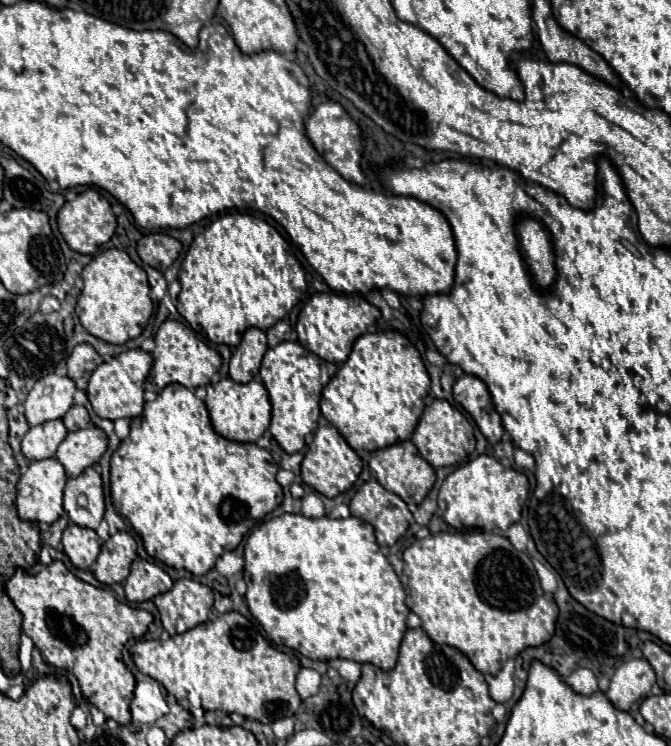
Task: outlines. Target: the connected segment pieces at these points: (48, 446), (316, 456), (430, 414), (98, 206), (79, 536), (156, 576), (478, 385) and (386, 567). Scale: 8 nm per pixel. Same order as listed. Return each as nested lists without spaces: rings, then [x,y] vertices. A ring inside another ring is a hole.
[[[50,420],[40,426],[30,428],[22,438],[22,452],[28,460],[54,458],[60,442],[66,438],[68,430],[62,420]]]
[[[322,426],[316,430],[308,452],[302,460],[302,480],[312,486],[316,492],[334,498],[346,490],[352,488],[352,484],[358,480],[362,472],[362,460],[360,456],[348,446],[348,442],[340,436],[340,432],[334,426]]]
[[[432,400],[432,404],[424,408],[424,414],[416,426],[416,432],[412,434],[412,442],[416,444],[420,456],[424,456],[424,460],[428,460],[428,464],[434,468],[458,466],[466,462],[476,450],[472,424],[460,410],[450,406],[446,400]]]
[[[86,190],[72,202],[66,202],[58,212],[58,230],[62,232],[68,246],[80,254],[96,254],[102,244],[106,244],[116,230],[116,216],[110,202],[96,190]]]
[[[72,522],[62,534],[62,546],[66,556],[76,568],[82,568],[82,570],[88,570],[96,562],[102,544],[104,544],[102,538],[94,530],[80,528]]]
[[[136,560],[128,578],[124,580],[124,592],[130,602],[144,602],[162,592],[168,592],[172,584],[172,578],[160,566],[148,560]]]
[[[462,374],[454,382],[454,400],[462,404],[462,408],[474,418],[474,422],[478,424],[480,432],[488,438],[488,442],[496,444],[502,438],[504,434],[502,418],[496,412],[490,392],[480,378],[472,374]]]
[[[282,514],[260,524],[260,528],[248,536],[244,560],[248,608],[274,644],[288,646],[310,660],[328,662],[346,658],[360,664],[376,664],[384,672],[396,666],[410,610],[394,568],[380,552],[372,524],[356,516],[336,520],[330,516],[306,518],[302,514]]]

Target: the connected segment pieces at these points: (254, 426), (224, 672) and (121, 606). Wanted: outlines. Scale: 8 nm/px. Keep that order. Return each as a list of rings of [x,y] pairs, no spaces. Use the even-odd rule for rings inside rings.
[[[220,380],[214,384],[208,384],[208,396],[206,396],[206,408],[210,412],[210,420],[214,430],[236,442],[256,442],[270,426],[270,416],[272,416],[272,404],[268,398],[268,392],[262,382],[246,382],[238,384],[234,380]]]
[[[226,612],[214,622],[204,622],[168,640],[138,640],[130,648],[130,654],[142,674],[160,682],[176,700],[188,700],[190,706],[196,708],[198,718],[202,716],[200,720],[204,720],[206,710],[224,710],[258,720],[262,724],[272,724],[274,720],[294,716],[302,704],[302,698],[296,692],[296,676],[302,668],[298,658],[294,654],[278,652],[272,648],[252,626],[252,622],[240,612]]]
[[[52,562],[50,566],[36,564],[30,570],[16,568],[16,574],[6,584],[6,594],[14,602],[14,606],[22,612],[22,632],[32,638],[34,646],[42,652],[42,658],[56,666],[70,670],[78,682],[84,698],[94,704],[100,712],[106,714],[106,718],[116,720],[118,724],[128,724],[132,720],[130,714],[130,702],[134,696],[136,680],[134,674],[126,668],[122,662],[122,648],[130,638],[142,638],[148,632],[148,626],[152,622],[152,614],[140,608],[130,608],[124,602],[118,602],[112,588],[96,588],[78,576],[74,576],[64,562]]]

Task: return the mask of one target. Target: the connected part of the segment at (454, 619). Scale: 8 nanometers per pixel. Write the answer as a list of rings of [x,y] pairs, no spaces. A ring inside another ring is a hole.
[[[451,531],[440,532],[440,534],[432,534],[430,538],[424,540],[416,540],[410,548],[404,550],[402,558],[404,558],[404,574],[408,576],[408,586],[410,586],[410,598],[412,598],[412,612],[422,620],[422,630],[438,644],[448,644],[458,648],[460,652],[464,652],[470,662],[474,664],[476,670],[480,670],[486,676],[494,676],[500,672],[500,668],[510,660],[516,658],[522,650],[532,648],[532,646],[542,646],[546,644],[552,636],[554,636],[554,626],[556,626],[556,618],[558,618],[558,606],[554,602],[554,596],[544,592],[536,574],[536,568],[530,560],[530,556],[526,552],[518,552],[514,550],[514,546],[510,544],[508,538],[494,534],[494,532],[486,531],[465,531],[462,534],[450,534]]]

